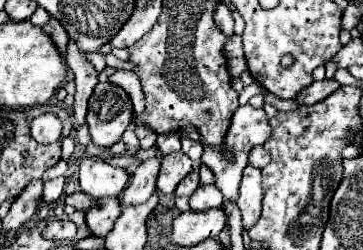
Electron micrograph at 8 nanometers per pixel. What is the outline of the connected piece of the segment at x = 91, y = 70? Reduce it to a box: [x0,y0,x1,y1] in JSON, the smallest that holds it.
[67,38,97,124]

